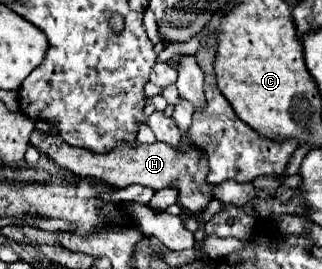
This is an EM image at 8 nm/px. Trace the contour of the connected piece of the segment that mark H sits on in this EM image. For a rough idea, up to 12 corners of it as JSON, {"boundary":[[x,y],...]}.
{"boundary":[[59,136],[31,144],[77,176],[179,190],[189,212],[213,200],[207,156],[153,142],[99,156]]}

